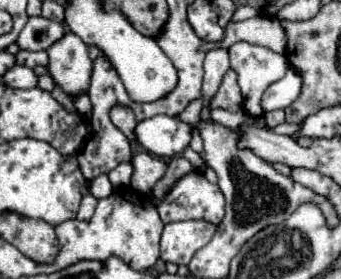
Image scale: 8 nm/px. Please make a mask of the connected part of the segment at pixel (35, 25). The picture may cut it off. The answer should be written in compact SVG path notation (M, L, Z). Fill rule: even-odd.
M30 17L16 43L28 51L40 51L48 49L54 41L62 39L64 33L66 25L60 21L50 21L46 17Z

